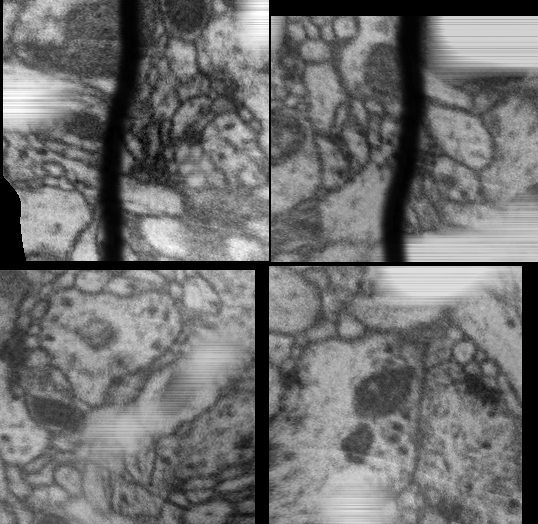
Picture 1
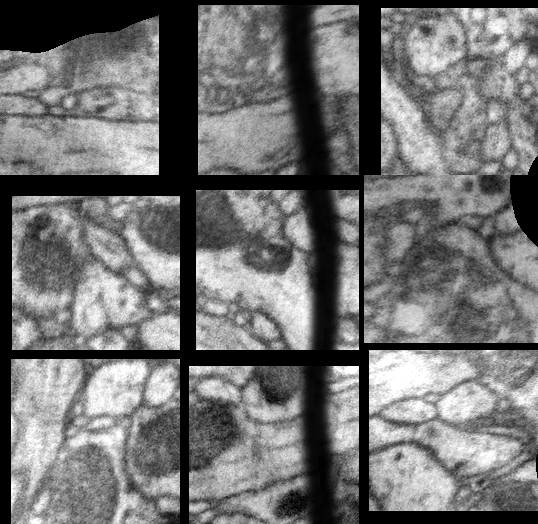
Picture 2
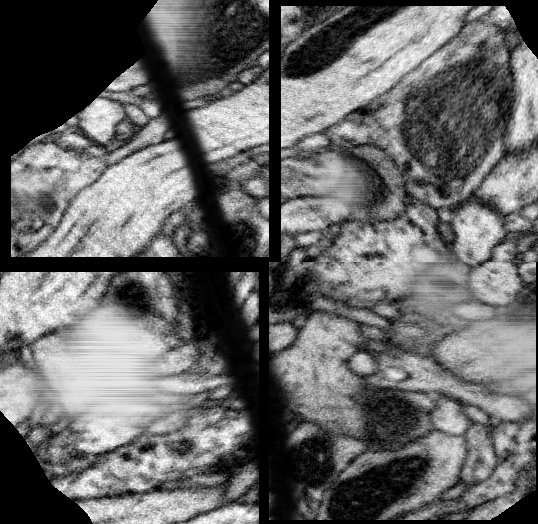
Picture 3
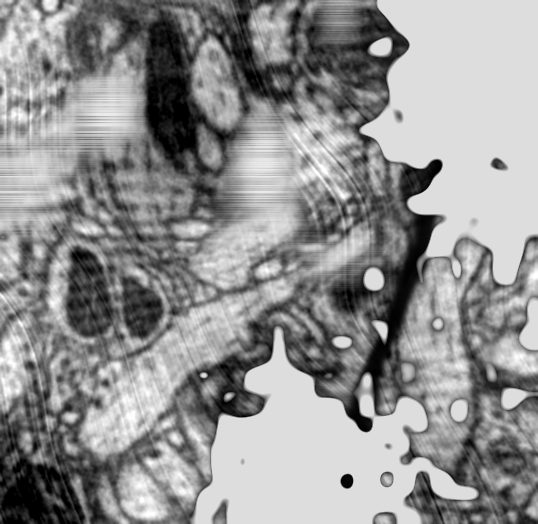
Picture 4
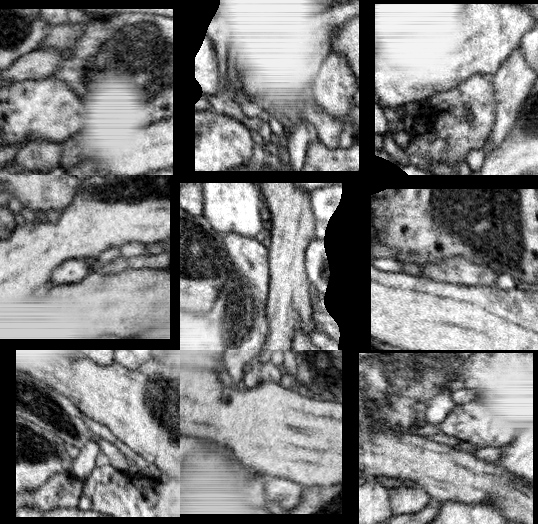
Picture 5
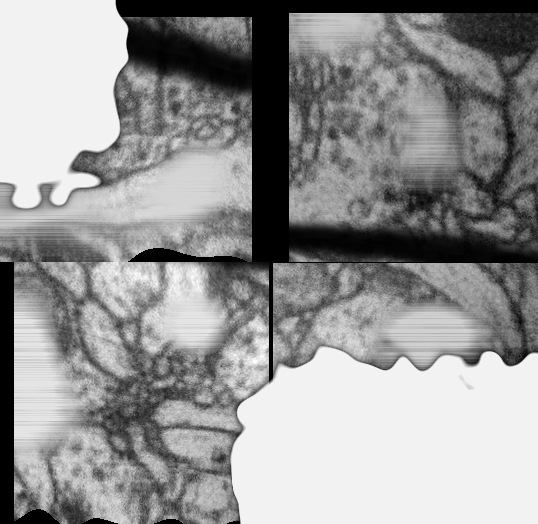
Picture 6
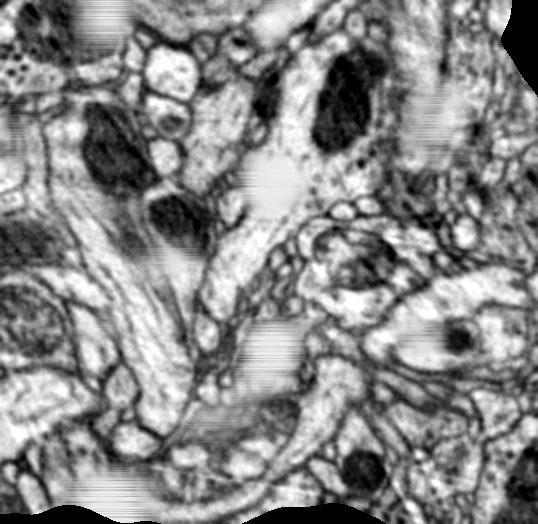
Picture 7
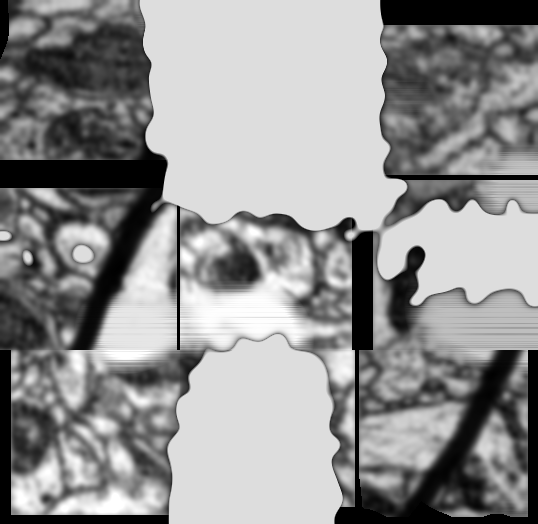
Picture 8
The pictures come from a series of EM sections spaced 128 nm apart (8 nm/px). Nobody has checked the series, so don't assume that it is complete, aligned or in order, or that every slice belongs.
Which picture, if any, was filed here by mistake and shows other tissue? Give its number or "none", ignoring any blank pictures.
none

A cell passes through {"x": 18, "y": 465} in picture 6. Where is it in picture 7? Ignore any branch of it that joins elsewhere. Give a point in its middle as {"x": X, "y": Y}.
{"x": 31, "y": 491}

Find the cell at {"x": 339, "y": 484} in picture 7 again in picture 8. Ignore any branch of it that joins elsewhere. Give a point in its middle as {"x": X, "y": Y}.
{"x": 510, "y": 130}

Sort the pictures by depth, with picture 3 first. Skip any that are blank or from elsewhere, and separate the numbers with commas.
3, 4, 5, 2, 7, 8, 1, 6

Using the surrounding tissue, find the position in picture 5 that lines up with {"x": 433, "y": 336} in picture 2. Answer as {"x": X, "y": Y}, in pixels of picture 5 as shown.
{"x": 417, "y": 421}

